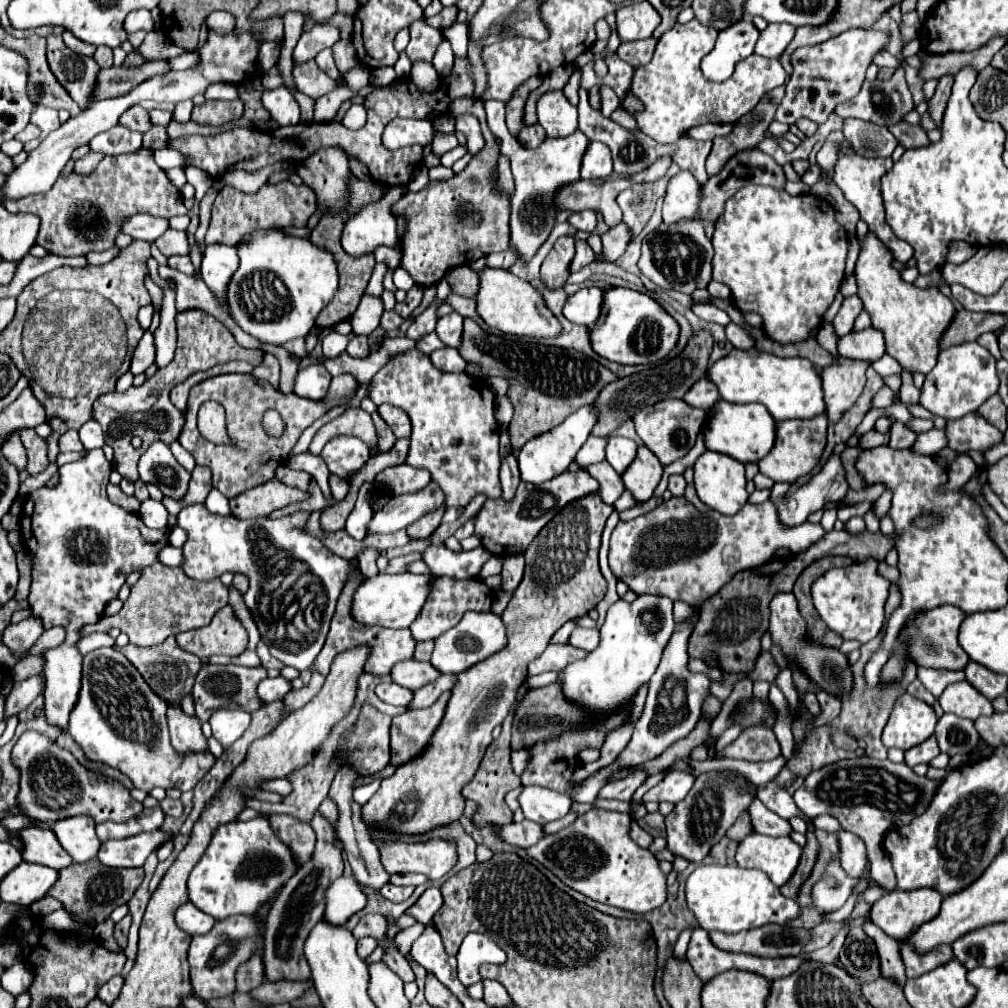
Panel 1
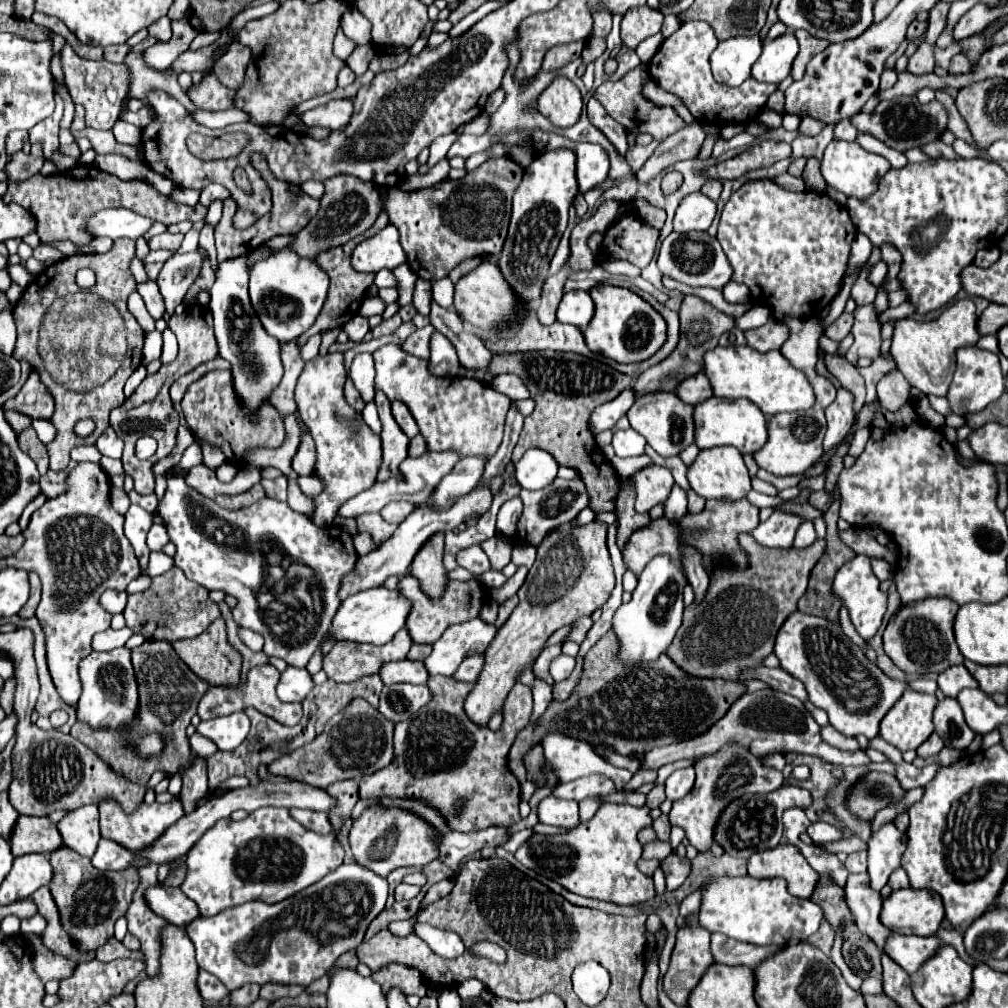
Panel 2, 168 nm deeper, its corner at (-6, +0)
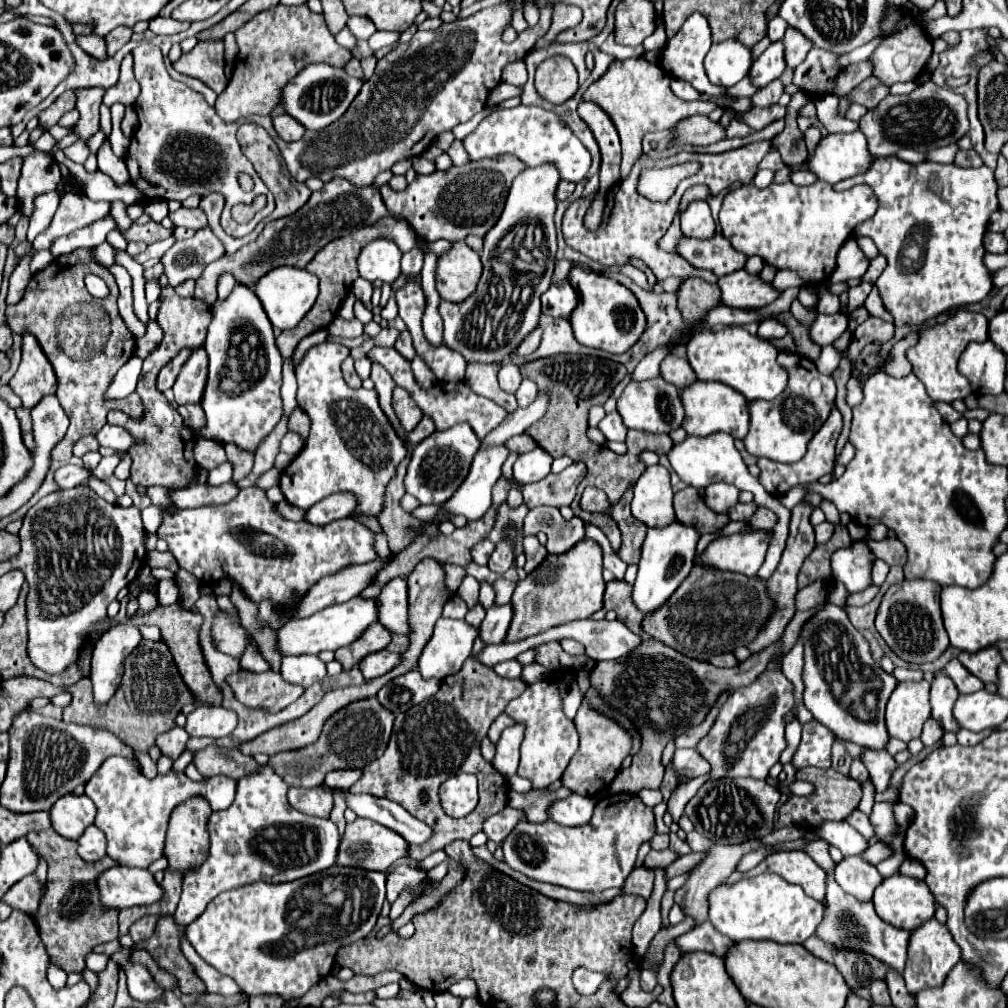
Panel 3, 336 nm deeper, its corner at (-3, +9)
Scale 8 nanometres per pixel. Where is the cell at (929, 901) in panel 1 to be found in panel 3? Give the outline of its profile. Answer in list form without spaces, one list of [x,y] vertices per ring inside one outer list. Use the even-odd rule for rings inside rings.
[[[894,874],[890,878],[884,878],[880,888],[874,890],[874,908],[876,908],[876,914],[890,926],[894,928],[902,928],[902,930],[916,930],[920,924],[928,922],[932,916],[934,916],[934,910],[936,910],[936,900],[930,892],[930,888],[926,888],[924,882],[916,880],[916,878],[910,878],[910,876],[902,876],[902,874]]]

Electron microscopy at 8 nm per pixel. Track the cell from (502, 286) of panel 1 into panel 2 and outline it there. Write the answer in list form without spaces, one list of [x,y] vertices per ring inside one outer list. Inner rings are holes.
[[[481,263],[477,269],[473,269],[467,277],[459,279],[455,283],[455,301],[453,301],[457,313],[461,315],[465,329],[484,337],[487,331],[515,331],[523,325],[527,319],[527,307],[525,301],[513,291],[513,287],[505,281],[499,267],[493,263]]]

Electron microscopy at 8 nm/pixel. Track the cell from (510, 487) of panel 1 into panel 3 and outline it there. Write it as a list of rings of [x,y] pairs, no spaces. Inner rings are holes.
[[[504,540],[500,544],[496,544],[496,550],[492,552],[490,556],[490,562],[488,562],[488,568],[496,574],[504,574],[514,562],[514,550],[512,550],[512,542],[510,540]]]

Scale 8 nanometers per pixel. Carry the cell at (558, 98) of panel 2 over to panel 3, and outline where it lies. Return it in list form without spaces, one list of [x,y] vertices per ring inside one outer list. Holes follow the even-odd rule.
[[[550,56],[536,68],[536,92],[552,104],[562,104],[578,90],[578,74],[570,58]]]

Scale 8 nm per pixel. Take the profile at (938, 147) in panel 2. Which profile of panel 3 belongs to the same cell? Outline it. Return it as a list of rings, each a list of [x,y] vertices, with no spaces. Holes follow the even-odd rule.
[[[960,150],[956,154],[954,164],[960,166],[960,168],[968,168],[968,166],[982,166],[984,162],[982,162],[982,158],[974,150]]]

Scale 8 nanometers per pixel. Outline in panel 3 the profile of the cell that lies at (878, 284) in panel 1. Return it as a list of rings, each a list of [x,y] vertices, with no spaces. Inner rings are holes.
[[[954,310],[952,316],[934,328],[928,328],[920,334],[920,340],[916,346],[912,346],[906,356],[912,364],[912,372],[918,376],[918,380],[924,382],[928,396],[934,402],[946,402],[952,404],[954,400],[964,400],[972,394],[970,382],[964,380],[964,376],[958,372],[958,358],[966,350],[970,342],[986,342],[988,340],[988,320],[980,312],[968,312],[968,310]]]

